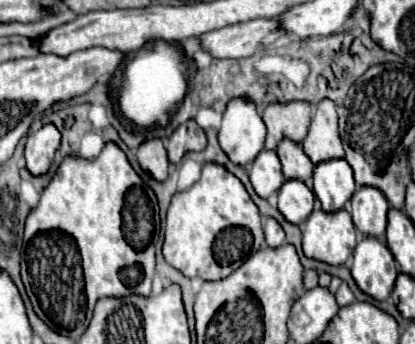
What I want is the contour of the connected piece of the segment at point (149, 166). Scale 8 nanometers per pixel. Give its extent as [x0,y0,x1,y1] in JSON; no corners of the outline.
[137,140,169,182]

